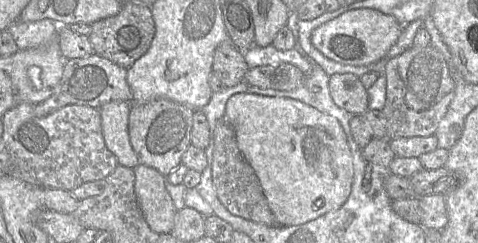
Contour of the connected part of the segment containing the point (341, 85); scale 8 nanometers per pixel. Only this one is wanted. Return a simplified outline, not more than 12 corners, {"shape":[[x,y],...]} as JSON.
{"shape":[[355,74],[331,75],[335,104],[351,115],[368,110],[367,89]]}

